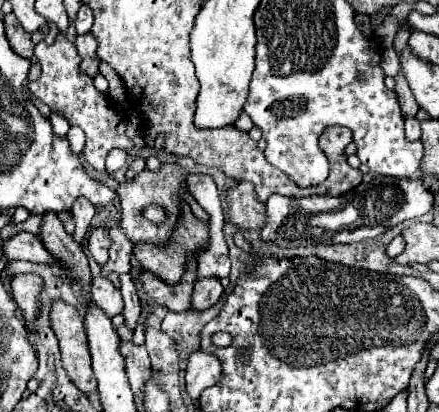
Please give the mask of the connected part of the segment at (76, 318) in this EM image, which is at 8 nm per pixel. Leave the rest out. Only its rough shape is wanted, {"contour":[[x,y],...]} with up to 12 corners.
{"contour":[[51,304],[49,324],[63,366],[85,394],[97,380],[89,364],[83,316],[71,304]]}

